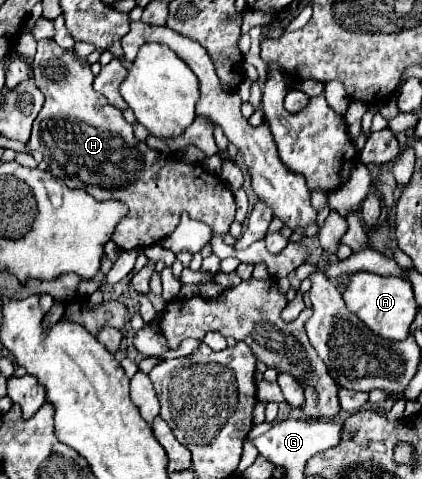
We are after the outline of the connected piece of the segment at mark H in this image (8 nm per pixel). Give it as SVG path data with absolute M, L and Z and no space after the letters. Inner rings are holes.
M40 40L32 68L36 86L46 96L46 102L34 120L28 146L44 154L48 170L62 178L66 186L86 190L98 200L118 198L128 204L128 216L112 234L112 240L122 250L146 248L160 242L174 232L182 214L188 214L192 220L200 220L212 228L210 244L218 258L236 254L234 258L240 262L258 264L258 254L262 254L262 264L268 266L272 278L288 276L308 258L308 250L300 242L288 244L278 254L272 254L264 240L258 240L246 248L246 252L234 252L234 248L224 242L226 226L232 224L236 212L230 188L224 186L216 174L208 174L204 166L174 160L136 140L122 110L108 104L108 100L92 88L94 74L90 72L90 64L78 60L72 50L60 48L54 40Z

